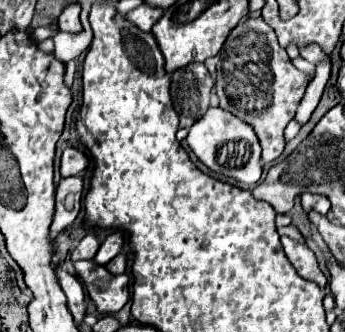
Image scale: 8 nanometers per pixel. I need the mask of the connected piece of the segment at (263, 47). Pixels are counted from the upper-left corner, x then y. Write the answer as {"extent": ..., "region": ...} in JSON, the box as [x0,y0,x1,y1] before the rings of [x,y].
{"extent":[216,18,310,162],"region":[[[248,18],[230,32],[226,46],[218,54],[216,72],[220,108],[250,124],[260,140],[262,160],[274,162],[284,152],[284,128],[294,118],[310,78],[290,62],[274,30],[262,18]]]}

